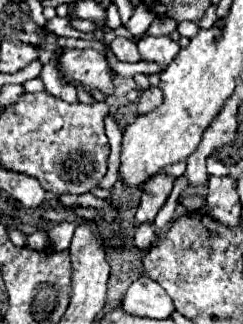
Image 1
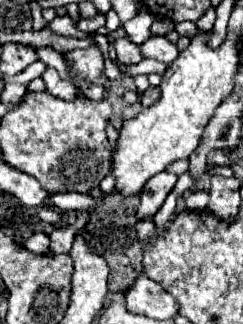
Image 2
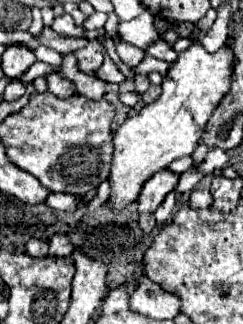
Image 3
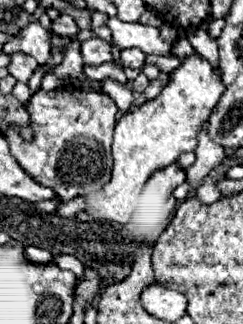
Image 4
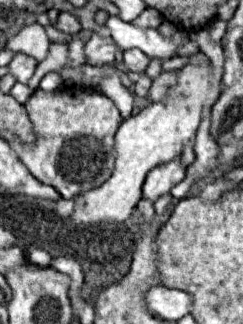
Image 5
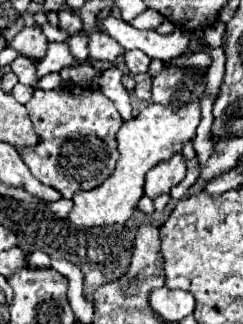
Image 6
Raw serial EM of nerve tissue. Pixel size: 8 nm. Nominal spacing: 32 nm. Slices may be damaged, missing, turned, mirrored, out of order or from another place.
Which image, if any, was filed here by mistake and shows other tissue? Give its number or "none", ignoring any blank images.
none

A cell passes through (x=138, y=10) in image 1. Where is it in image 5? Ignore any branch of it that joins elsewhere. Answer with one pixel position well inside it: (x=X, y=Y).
(x=150, y=41)

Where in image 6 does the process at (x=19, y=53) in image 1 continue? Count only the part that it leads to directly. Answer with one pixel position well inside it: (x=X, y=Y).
(x=26, y=70)

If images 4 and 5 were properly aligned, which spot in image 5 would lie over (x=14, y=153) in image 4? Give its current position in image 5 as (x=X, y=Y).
(x=14, y=152)

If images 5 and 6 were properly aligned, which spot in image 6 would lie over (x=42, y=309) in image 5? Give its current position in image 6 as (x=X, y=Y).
(x=42, y=309)

